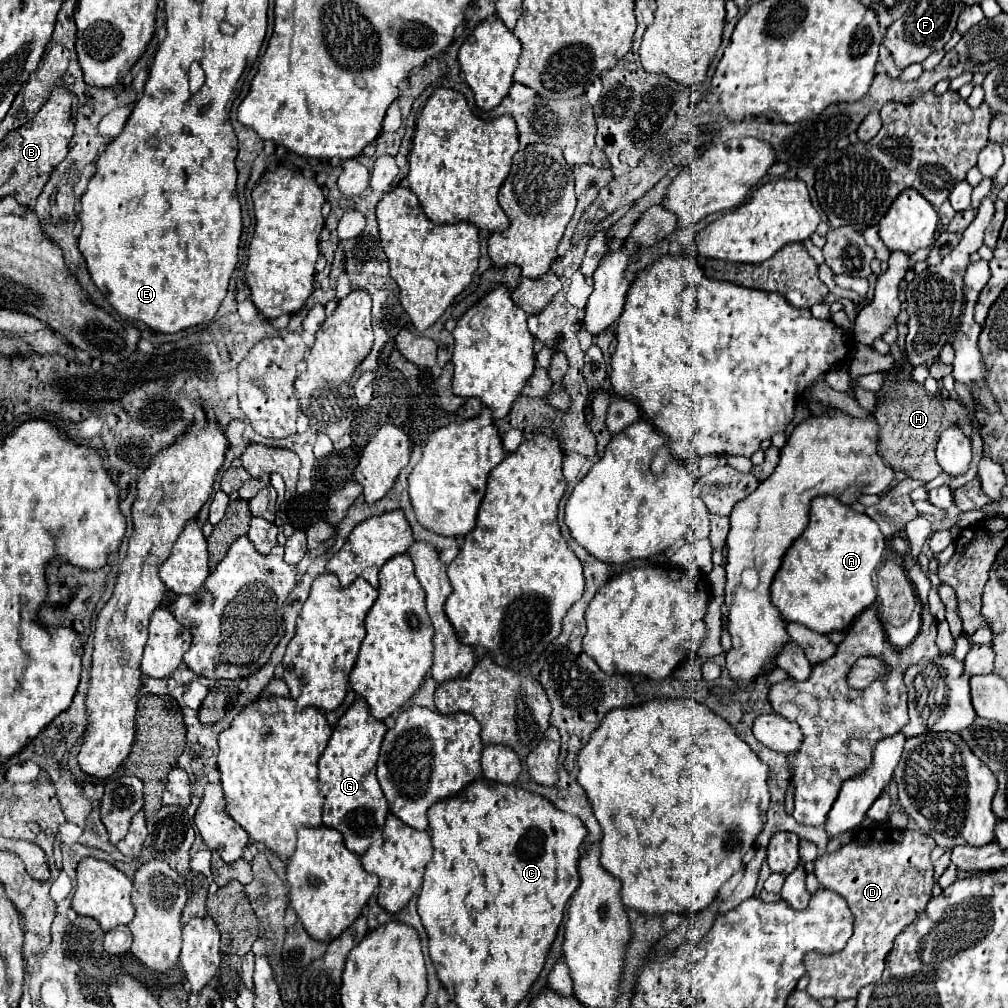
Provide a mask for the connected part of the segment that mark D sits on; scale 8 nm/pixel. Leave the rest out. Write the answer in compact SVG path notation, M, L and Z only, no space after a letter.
M875 826L857 830L849 844L815 860L819 884L847 900L855 916L855 928L843 950L835 954L805 954L803 960L809 976L807 994L811 994L815 1000L825 996L845 1000L857 998L863 986L879 982L895 936L901 934L903 928L907 928L931 900L935 872L929 854L933 848L935 840L921 830L893 830Z

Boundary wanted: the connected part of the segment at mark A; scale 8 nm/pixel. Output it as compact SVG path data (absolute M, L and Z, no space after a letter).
M817 496L811 502L809 526L791 544L791 548L783 556L781 568L775 574L775 580L771 584L771 602L779 608L783 620L805 624L815 632L829 634L835 630L847 630L853 624L853 620L877 598L873 574L883 558L883 550L885 536L867 514L855 512L851 506L839 502L833 496Z

